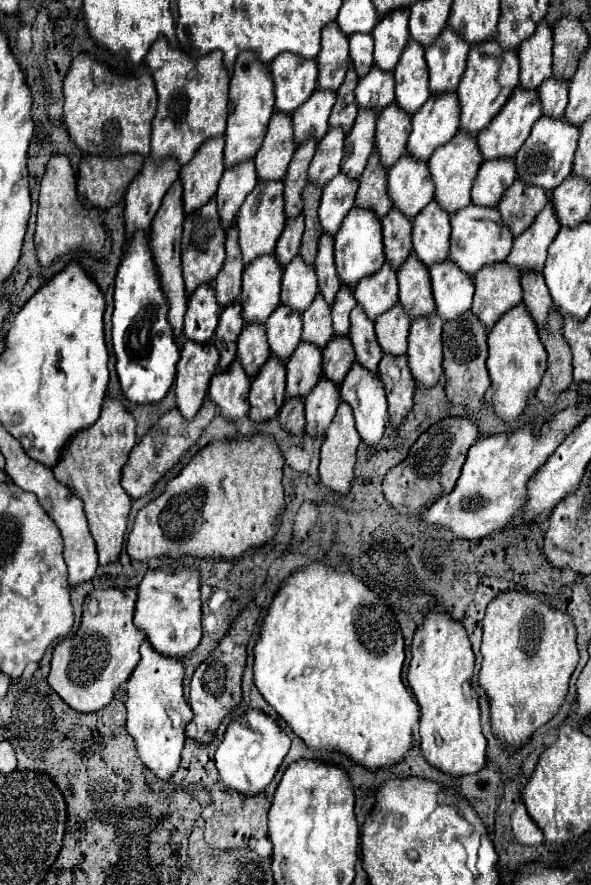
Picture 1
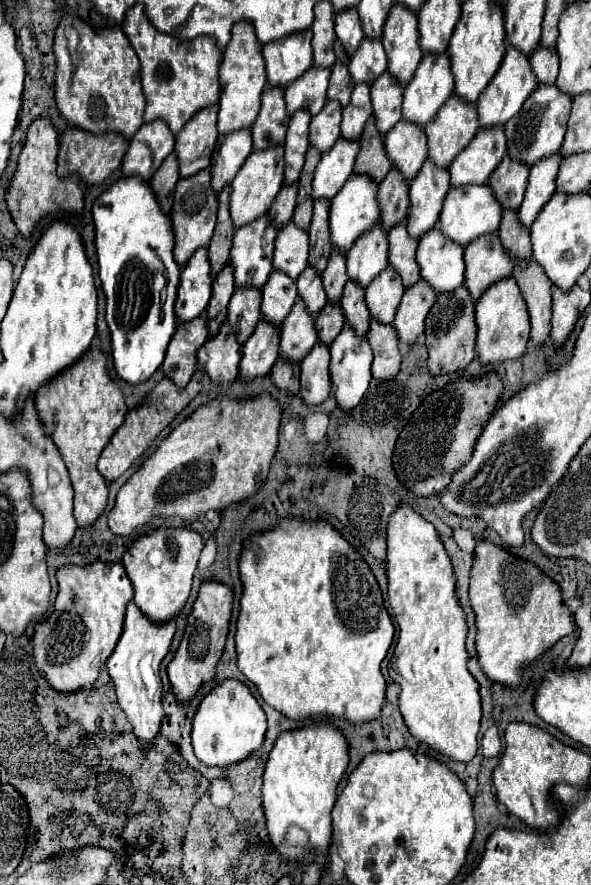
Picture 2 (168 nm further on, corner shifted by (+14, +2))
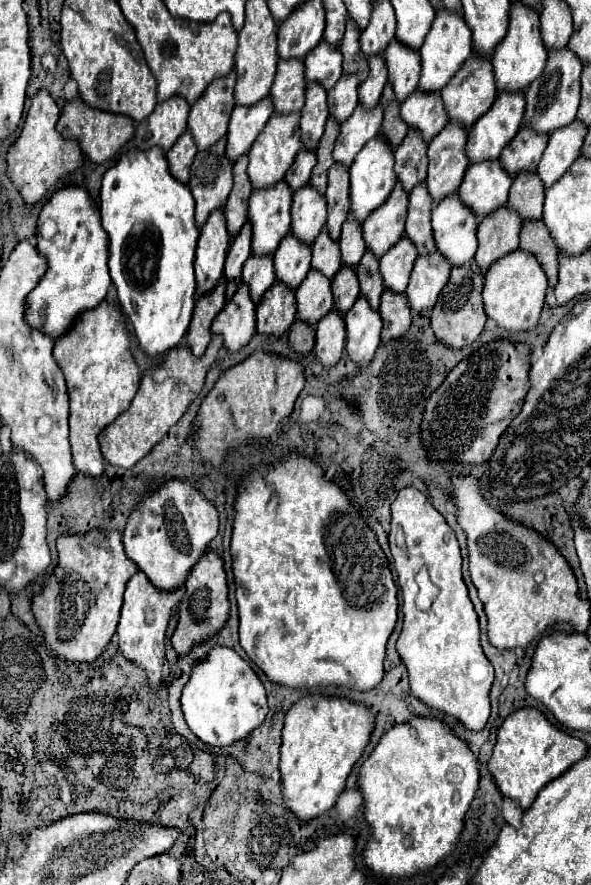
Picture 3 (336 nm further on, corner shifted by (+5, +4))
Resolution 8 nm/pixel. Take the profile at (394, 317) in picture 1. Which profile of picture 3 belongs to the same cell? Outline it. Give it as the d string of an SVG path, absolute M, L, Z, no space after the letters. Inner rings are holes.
M403 235L389 249L389 253L385 253L383 259L379 259L385 287L389 287L393 291L405 291L415 259L417 259L415 245L411 245L411 241L407 241L407 237Z

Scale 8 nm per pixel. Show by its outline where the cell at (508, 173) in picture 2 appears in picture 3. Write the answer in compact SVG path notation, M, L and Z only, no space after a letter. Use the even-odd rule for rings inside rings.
M521 125L515 141L511 141L507 149L503 149L503 157L501 157L503 167L511 175L517 175L519 171L535 171L547 147L547 141L549 135L539 137L539 133L531 133L531 129L523 129Z

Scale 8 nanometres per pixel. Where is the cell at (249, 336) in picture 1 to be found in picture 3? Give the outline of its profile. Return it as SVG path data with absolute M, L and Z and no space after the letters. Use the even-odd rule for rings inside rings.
M249 257L243 265L243 281L251 287L253 301L259 303L263 291L275 283L273 257Z

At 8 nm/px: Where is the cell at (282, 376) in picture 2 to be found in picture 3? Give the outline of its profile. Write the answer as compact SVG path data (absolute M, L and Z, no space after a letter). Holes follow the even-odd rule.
M295 319L291 329L289 329L289 341L291 341L291 347L299 353L309 353L315 345L315 327L311 327L309 323L301 321L301 319Z

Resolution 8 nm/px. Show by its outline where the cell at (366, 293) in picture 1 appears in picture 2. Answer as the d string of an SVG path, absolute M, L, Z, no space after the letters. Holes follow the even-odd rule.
M376 223L374 229L358 239L350 253L346 253L346 273L350 281L356 281L366 289L376 275L388 267L388 239Z

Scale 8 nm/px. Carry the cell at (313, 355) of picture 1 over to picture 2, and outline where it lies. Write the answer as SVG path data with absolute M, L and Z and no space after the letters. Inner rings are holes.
M298 299L290 315L282 323L280 357L290 359L292 363L300 363L316 343L318 335L314 329L314 317L306 311L302 301Z

